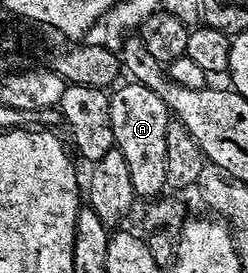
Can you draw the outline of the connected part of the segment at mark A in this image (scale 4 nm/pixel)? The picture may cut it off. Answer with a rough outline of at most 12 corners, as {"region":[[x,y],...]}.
{"region":[[133,79],[110,93],[114,148],[135,198],[167,188],[172,114]]}

